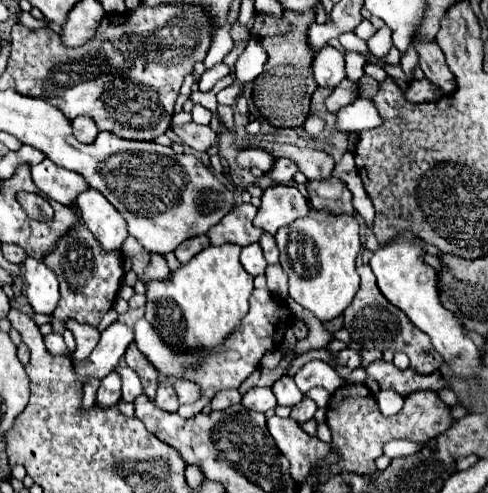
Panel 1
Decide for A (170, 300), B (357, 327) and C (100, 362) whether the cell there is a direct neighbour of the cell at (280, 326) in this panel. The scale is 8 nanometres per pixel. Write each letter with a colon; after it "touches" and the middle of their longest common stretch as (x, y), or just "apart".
A: touches (164, 340)
B: apart
C: touches (133, 335)

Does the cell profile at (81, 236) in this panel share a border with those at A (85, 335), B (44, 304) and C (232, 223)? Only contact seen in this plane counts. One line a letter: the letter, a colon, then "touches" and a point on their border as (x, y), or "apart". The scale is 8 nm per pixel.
A: touches (82, 323)
B: touches (58, 284)
C: apart

